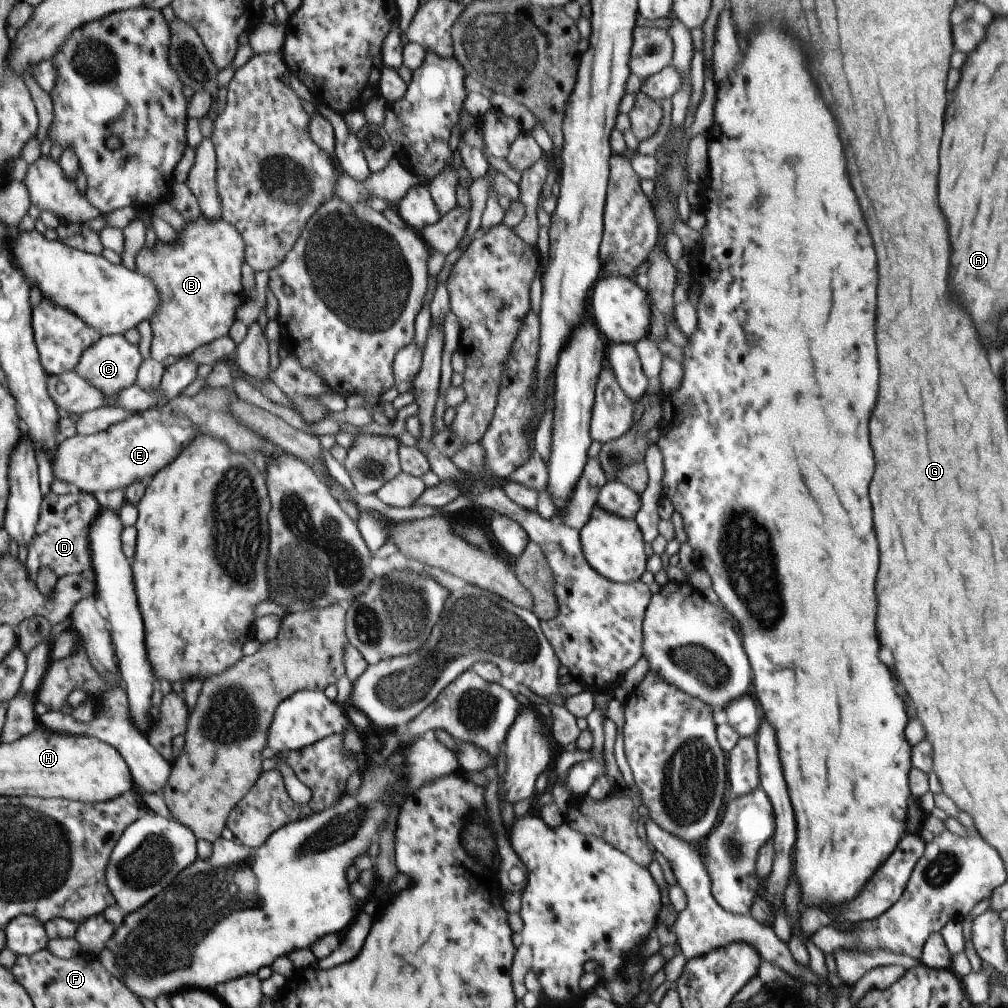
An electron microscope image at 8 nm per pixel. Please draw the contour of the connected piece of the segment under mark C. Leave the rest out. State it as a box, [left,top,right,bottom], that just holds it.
[71,335,141,407]

